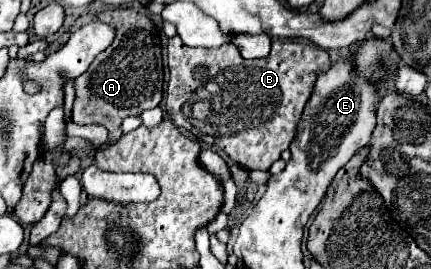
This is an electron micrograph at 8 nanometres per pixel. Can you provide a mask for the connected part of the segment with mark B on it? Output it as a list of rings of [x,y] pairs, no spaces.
[[[171,37],[167,51],[171,77],[167,85],[165,107],[173,123],[193,133],[199,141],[219,147],[249,171],[267,171],[281,157],[281,153],[289,149],[317,77],[331,67],[331,59],[325,49],[292,40],[273,41],[271,53],[265,59],[243,59],[233,43],[225,43],[217,49],[187,47],[181,37]]]

